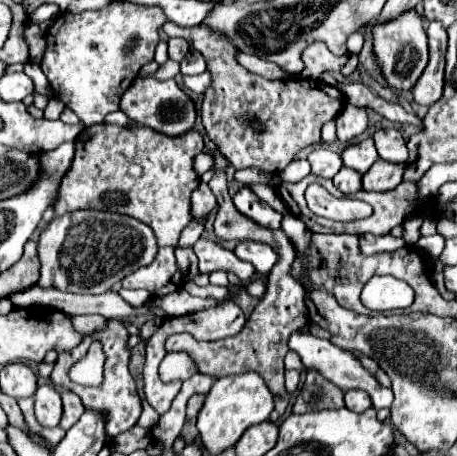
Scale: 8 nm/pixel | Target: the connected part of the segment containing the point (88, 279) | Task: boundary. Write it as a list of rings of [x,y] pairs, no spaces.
[[[81,209],[53,217],[53,221],[41,229],[37,251],[41,259],[41,279],[37,285],[95,295],[109,291],[139,267],[149,265],[157,253],[157,239],[153,229],[129,215]]]

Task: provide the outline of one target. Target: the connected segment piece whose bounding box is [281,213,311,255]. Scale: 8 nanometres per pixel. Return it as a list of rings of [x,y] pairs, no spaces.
[[[285,213],[285,215],[283,215],[281,229],[287,231],[289,239],[295,243],[297,255],[303,255],[303,251],[307,249],[307,245],[309,245],[309,241],[311,241],[311,231],[305,227],[305,223],[299,221],[297,217],[293,217],[291,213]]]

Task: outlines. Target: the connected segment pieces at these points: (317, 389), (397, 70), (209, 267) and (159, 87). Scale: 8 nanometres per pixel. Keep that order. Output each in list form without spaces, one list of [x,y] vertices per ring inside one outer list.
[[[309,371],[307,379],[295,399],[293,413],[309,413],[309,411],[321,411],[321,409],[341,409],[343,403],[343,391],[327,381],[319,371]]]
[[[409,9],[407,13],[401,13],[399,17],[383,25],[375,25],[373,27],[373,51],[379,57],[381,73],[387,85],[397,87],[397,89],[411,89],[421,77],[429,61],[427,35],[423,29],[423,21],[419,19],[419,13],[415,9]]]
[[[199,239],[193,245],[193,251],[199,259],[199,271],[201,273],[211,273],[211,271],[223,269],[223,271],[233,271],[241,281],[249,281],[251,275],[255,273],[251,263],[239,261],[237,255],[223,249],[221,245],[217,245],[211,239]]]
[[[137,79],[121,99],[121,111],[131,119],[145,127],[151,127],[157,133],[179,137],[193,129],[197,119],[197,109],[191,97],[177,85],[175,79],[157,81],[157,79]]]

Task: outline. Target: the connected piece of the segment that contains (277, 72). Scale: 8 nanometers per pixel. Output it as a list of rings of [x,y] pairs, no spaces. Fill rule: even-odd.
[[[237,51],[237,59],[239,59],[239,65],[241,65],[241,67],[245,67],[247,71],[257,73],[257,75],[261,75],[261,77],[265,77],[265,79],[283,79],[283,77],[287,75],[287,73],[281,71],[275,63],[269,63],[269,61],[265,61],[265,59],[259,59],[259,57],[251,55],[251,53],[239,53],[239,51]]]

